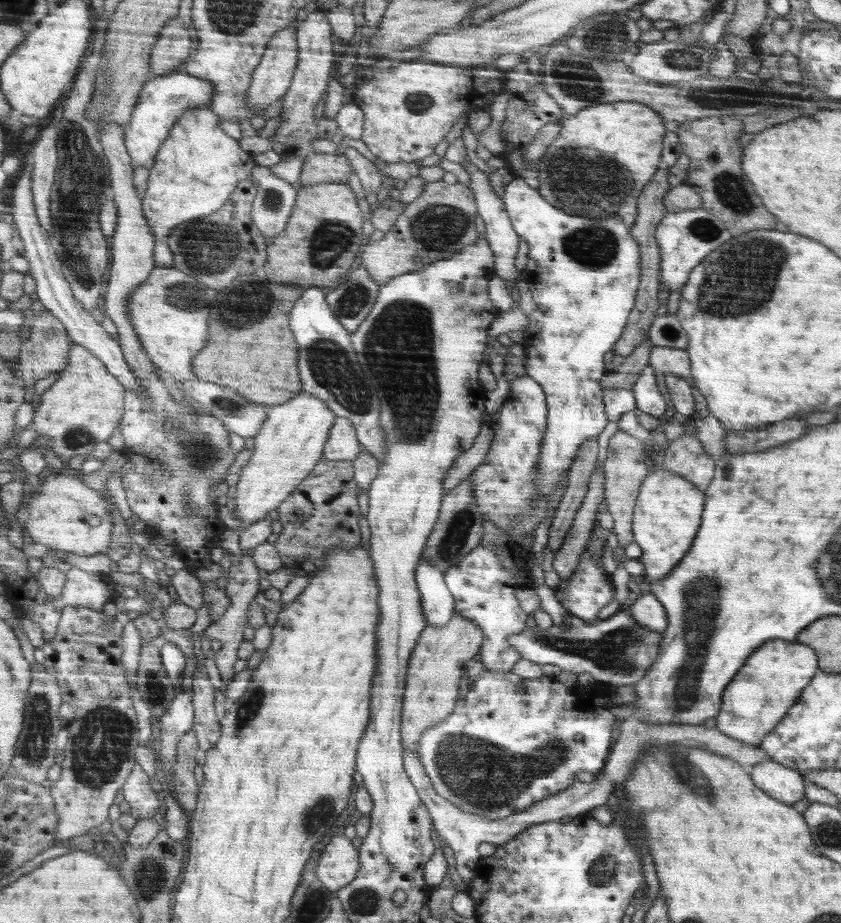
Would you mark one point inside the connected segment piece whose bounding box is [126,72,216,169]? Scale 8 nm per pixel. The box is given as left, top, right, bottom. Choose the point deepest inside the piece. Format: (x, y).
(163, 100)

